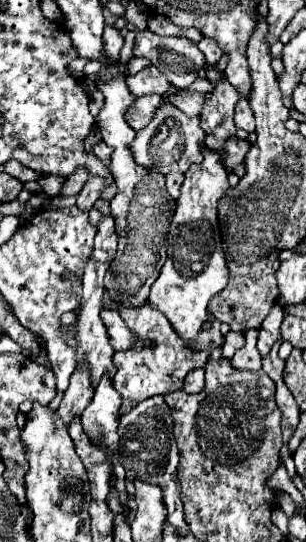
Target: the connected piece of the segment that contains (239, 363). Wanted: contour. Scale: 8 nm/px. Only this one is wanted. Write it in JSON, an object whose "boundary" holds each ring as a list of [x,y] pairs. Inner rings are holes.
{"boundary":[[[257,331],[245,333],[245,345],[235,351],[231,363],[235,369],[249,369],[249,371],[261,369],[261,355],[257,351]]]}

